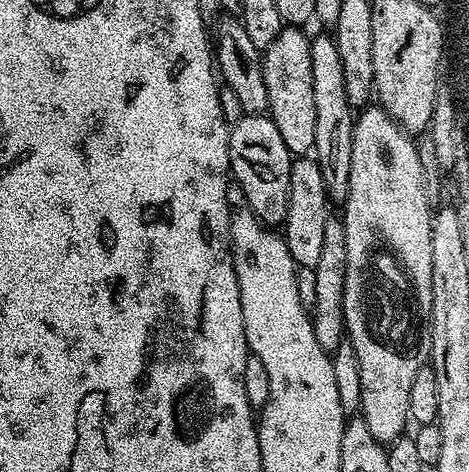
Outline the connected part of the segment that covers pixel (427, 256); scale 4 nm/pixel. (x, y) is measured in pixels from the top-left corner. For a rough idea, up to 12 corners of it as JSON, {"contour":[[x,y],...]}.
{"contour":[[355,118],[343,327],[361,416],[408,432],[431,356],[433,203],[412,134]]}

